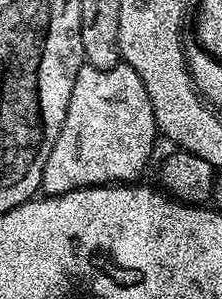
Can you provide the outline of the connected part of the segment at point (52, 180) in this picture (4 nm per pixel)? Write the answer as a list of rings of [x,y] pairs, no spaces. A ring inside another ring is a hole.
[[[118,64],[100,70],[82,65],[75,76],[75,88],[71,88],[67,116],[47,164],[43,164],[40,193],[52,196],[84,186],[136,183],[153,154],[157,138],[155,112],[135,68]]]

